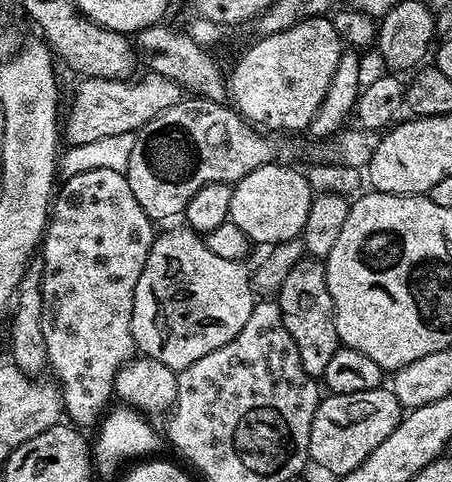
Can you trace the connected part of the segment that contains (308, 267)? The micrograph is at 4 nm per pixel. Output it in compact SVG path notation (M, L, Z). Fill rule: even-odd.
M304 258L297 261L277 293L279 309L283 315L285 328L297 342L297 354L301 354L301 366L308 374L321 378L325 366L329 366L333 354L340 348L335 307L327 285L327 270L319 258Z

